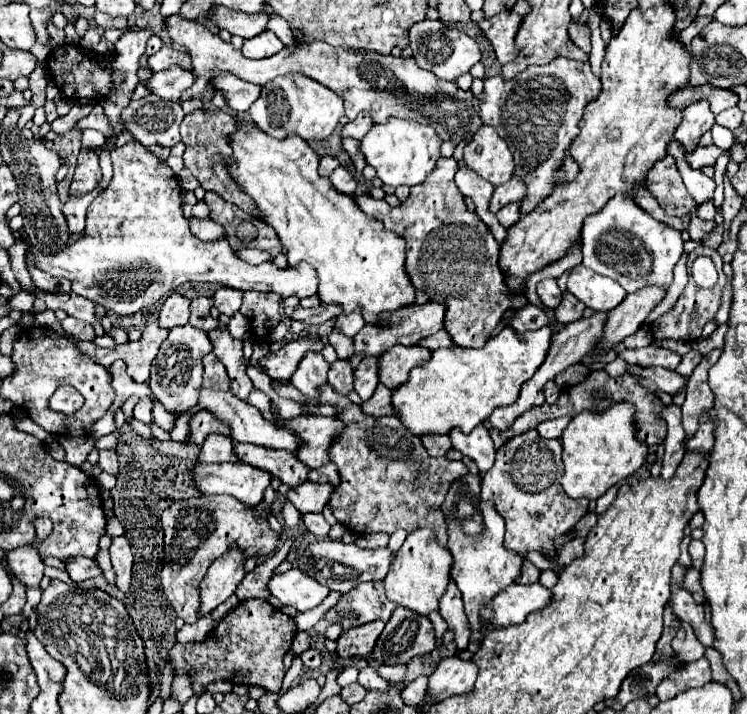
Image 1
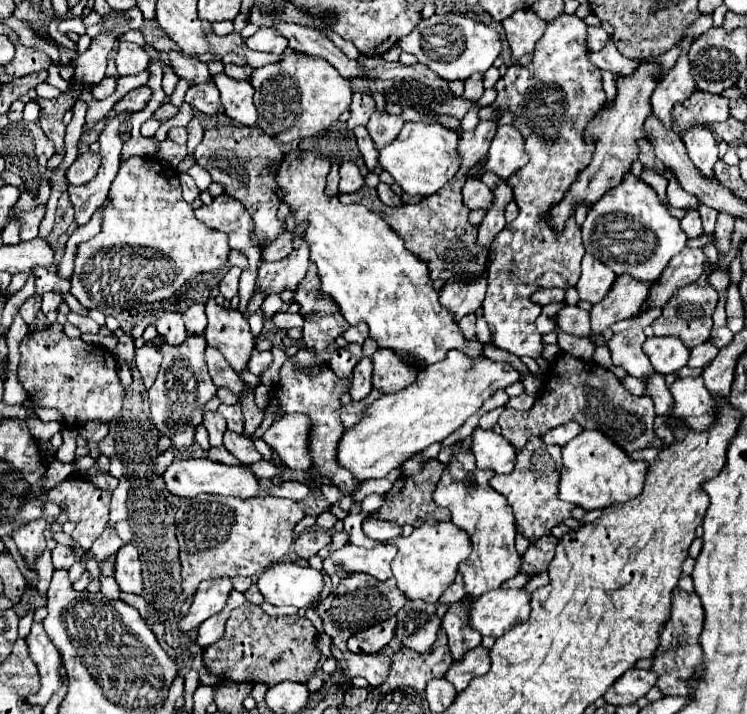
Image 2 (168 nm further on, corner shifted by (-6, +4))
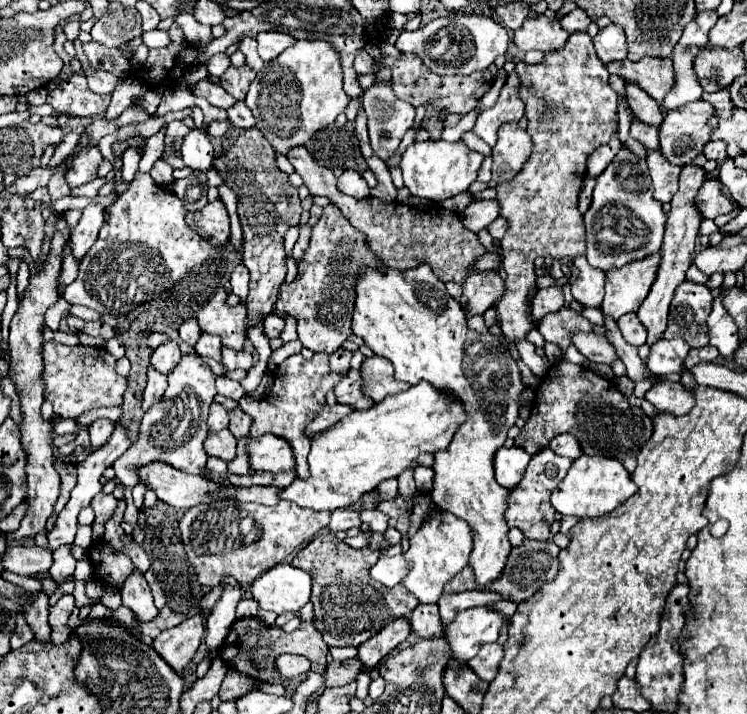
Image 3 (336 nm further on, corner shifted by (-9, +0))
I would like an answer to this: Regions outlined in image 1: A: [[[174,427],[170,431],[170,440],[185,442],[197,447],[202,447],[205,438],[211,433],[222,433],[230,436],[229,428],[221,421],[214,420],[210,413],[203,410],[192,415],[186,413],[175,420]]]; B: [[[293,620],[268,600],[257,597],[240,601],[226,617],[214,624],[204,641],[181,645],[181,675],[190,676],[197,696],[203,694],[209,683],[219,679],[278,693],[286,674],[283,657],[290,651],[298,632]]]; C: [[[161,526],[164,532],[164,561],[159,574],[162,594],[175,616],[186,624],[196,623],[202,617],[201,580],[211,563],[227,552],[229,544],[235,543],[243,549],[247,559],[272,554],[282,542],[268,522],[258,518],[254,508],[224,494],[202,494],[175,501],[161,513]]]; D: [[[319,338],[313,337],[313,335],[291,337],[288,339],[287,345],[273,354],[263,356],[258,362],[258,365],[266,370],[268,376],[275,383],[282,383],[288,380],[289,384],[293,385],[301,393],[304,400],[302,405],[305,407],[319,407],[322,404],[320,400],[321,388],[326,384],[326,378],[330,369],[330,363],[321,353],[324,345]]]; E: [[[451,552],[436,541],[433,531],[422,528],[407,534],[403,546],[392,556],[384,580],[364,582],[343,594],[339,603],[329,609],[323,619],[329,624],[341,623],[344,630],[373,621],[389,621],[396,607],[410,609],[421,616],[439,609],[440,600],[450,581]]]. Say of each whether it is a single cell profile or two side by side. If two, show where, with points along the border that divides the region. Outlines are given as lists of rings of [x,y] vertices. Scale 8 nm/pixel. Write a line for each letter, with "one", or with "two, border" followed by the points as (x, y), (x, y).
A: two, border (191, 415), (188, 421), (190, 431), (185, 438), (186, 441)
B: one
C: one
D: two, border (320, 353), (313, 350), (307, 352), (288, 380)
E: two, border (383, 580), (385, 595), (397, 606)

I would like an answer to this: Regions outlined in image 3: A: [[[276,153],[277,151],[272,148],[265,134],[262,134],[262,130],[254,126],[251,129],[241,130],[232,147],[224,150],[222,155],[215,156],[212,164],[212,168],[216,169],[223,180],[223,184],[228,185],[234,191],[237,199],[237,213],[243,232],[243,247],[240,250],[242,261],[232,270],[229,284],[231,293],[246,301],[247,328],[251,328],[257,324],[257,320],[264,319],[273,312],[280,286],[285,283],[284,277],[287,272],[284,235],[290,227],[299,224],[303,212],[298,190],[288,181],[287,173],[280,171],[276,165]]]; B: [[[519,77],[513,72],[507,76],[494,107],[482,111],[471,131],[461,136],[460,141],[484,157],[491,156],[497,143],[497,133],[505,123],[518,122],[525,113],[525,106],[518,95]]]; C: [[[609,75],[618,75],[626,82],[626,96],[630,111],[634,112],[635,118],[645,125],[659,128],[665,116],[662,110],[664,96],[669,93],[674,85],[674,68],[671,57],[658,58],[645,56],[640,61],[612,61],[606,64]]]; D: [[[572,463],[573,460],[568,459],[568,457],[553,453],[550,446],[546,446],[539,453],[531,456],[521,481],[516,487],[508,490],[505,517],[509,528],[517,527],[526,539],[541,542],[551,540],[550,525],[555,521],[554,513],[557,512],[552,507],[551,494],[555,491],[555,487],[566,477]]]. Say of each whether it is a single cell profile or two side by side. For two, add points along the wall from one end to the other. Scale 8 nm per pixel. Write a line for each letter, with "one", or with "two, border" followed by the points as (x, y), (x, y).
A: two, border (241, 264), (246, 267), (249, 277), (248, 291), (245, 299)
B: two, border (471, 131), (482, 138), (492, 148)
C: two, border (626, 82), (634, 82), (660, 104)
D: one

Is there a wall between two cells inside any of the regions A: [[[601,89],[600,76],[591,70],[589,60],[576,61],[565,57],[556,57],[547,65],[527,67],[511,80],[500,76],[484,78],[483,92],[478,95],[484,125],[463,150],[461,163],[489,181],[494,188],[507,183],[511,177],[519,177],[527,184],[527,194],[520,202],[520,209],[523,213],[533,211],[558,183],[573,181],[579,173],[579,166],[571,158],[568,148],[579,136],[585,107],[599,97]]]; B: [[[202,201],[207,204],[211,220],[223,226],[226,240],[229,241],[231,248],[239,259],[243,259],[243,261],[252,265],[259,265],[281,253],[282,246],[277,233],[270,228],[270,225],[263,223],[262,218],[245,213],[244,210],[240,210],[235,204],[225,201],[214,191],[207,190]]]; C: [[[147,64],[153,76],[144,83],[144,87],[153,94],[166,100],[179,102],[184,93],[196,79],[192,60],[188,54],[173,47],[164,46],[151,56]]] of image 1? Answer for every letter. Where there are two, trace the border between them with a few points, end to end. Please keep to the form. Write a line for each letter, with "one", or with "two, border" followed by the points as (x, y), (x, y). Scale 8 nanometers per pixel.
A: two, border (484, 125), (489, 125), (508, 147), (513, 158), (514, 175)
B: two, border (234, 250), (242, 247), (256, 247), (266, 250), (272, 256)
C: two, border (191, 68), (173, 64), (153, 72)

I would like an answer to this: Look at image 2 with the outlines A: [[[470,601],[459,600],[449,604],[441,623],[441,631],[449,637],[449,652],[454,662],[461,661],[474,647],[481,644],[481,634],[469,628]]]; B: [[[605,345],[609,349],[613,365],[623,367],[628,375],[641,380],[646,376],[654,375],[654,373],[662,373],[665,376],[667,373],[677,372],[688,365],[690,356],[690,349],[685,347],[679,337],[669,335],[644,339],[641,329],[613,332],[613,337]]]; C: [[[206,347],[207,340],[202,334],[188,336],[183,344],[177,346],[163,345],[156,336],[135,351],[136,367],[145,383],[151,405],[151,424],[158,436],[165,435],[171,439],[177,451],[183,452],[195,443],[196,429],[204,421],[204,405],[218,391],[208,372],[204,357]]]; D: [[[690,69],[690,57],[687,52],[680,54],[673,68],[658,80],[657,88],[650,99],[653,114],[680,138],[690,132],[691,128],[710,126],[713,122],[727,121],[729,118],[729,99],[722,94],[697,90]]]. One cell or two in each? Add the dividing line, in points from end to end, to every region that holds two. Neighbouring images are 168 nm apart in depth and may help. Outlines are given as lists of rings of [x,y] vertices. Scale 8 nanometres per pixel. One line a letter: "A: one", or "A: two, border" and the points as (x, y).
A: one
B: two, border (643, 338), (641, 350), (656, 372)
C: two, border (161, 343), (158, 349), (161, 356), (160, 367), (155, 379), (147, 390)
D: two, border (696, 89), (692, 95), (685, 100), (679, 101), (670, 111), (672, 128)

